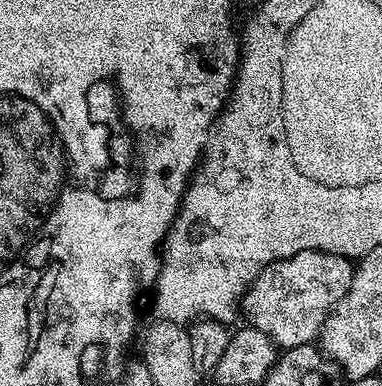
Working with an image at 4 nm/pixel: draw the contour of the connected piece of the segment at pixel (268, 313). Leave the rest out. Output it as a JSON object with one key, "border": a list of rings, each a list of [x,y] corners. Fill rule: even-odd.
{"border":[[[302,250],[290,258],[265,264],[242,301],[242,316],[251,327],[262,330],[275,342],[277,349],[311,344],[320,335],[324,320],[332,307],[350,290],[354,264],[347,256],[333,252]]]}

